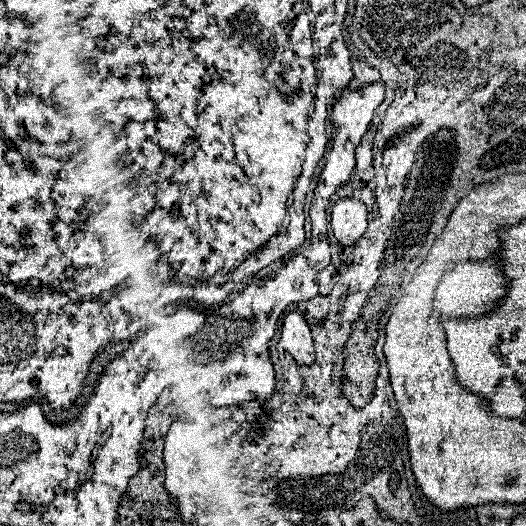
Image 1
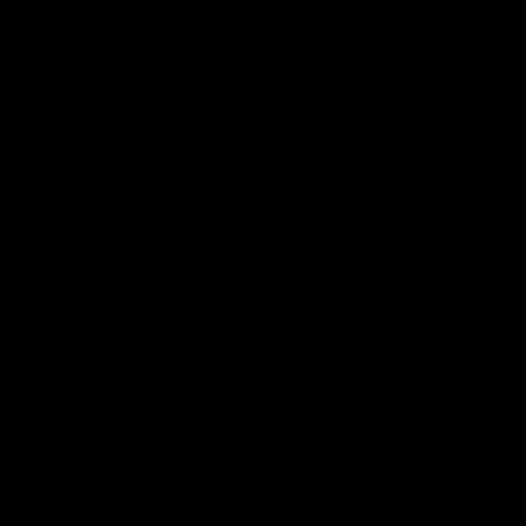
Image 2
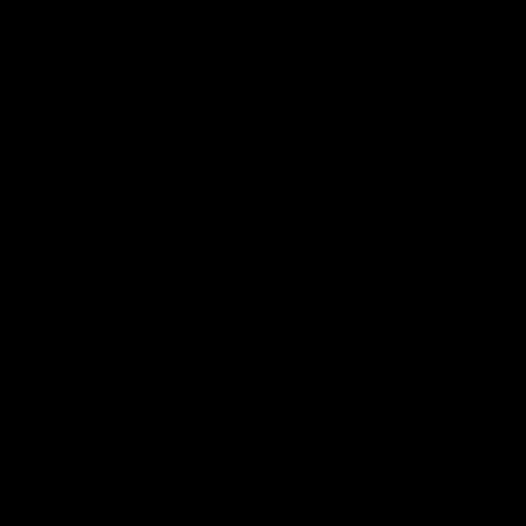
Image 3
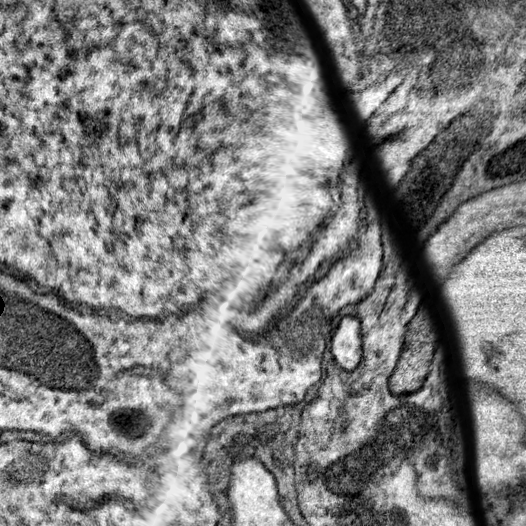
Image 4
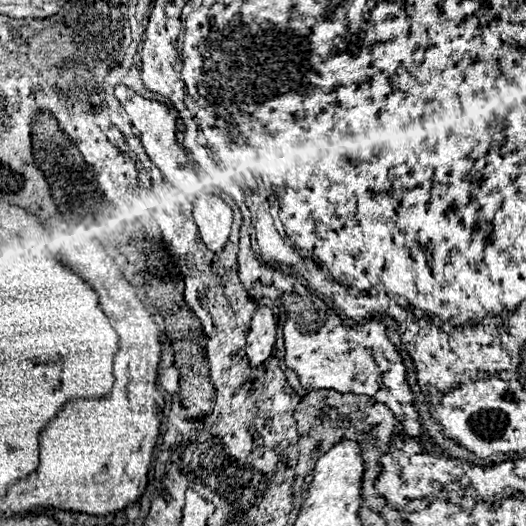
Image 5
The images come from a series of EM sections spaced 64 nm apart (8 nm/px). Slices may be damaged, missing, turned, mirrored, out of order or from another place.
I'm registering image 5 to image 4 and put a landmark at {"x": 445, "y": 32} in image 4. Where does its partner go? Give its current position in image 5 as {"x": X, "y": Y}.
{"x": 88, "y": 54}

